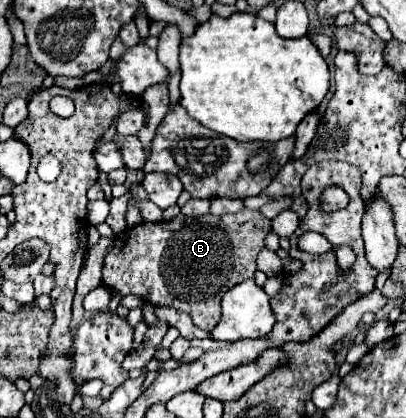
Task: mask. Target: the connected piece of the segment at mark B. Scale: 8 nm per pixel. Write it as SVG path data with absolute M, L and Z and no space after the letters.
M243 209L239 211L239 233L231 233L231 229L235 229L235 225L223 225L221 217L211 213L201 217L177 215L171 221L159 223L139 223L113 239L103 261L103 285L119 295L137 295L155 307L173 307L189 313L199 329L211 331L221 319L221 299L225 291L255 275L255 259L265 249L263 239L267 239L267 231L271 231L271 221L255 209Z

